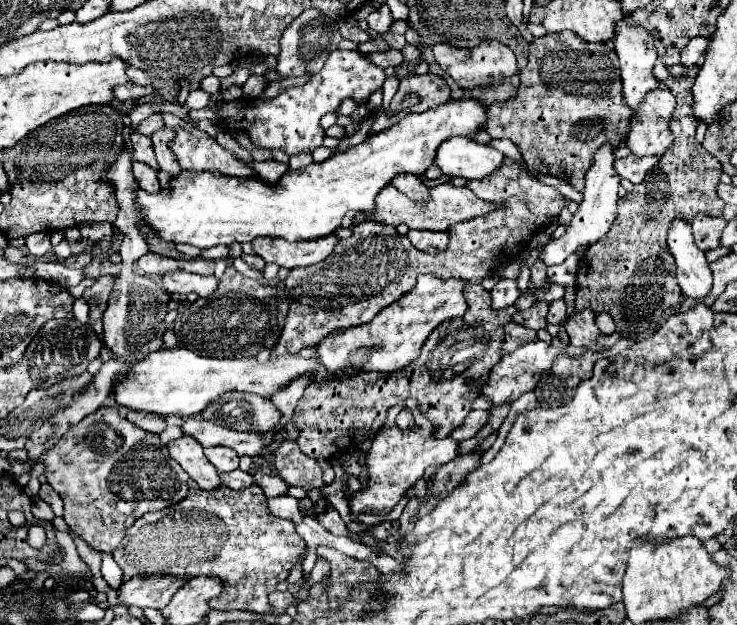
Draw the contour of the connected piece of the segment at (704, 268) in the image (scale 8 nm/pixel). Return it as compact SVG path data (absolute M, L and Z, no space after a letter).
M675 220L667 234L669 250L677 262L677 280L685 298L703 300L709 296L713 286L713 276L705 252L693 242L693 232L687 222Z

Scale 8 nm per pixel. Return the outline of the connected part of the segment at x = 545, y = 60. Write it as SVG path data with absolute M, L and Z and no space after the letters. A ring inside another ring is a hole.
M557 32L547 34L543 38L535 38L529 48L529 64L521 72L521 86L515 100L491 104L487 110L489 120L483 130L491 138L509 138L523 154L527 162L543 164L543 172L551 176L559 176L575 190L583 190L587 168L591 168L595 160L595 152L603 144L619 146L629 134L629 120L633 110L625 104L621 92L621 76L617 72L617 54L611 44L591 44L575 36L573 32Z

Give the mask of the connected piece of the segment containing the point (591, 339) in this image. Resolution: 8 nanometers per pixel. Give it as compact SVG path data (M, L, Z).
M583 310L579 314L571 314L565 322L565 330L569 334L571 346L583 346L583 348L601 348L603 346L603 334L595 326L595 314L591 310Z

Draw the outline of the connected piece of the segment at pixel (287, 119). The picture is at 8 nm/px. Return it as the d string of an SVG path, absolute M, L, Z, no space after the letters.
M335 50L325 66L313 74L307 84L287 88L271 100L239 100L239 114L221 118L221 124L229 132L243 132L257 148L283 150L287 156L313 152L323 144L325 138L325 132L319 124L321 116L337 110L345 98L353 98L357 104L365 102L371 92L383 86L385 76L387 74L381 66L369 62L359 52Z

